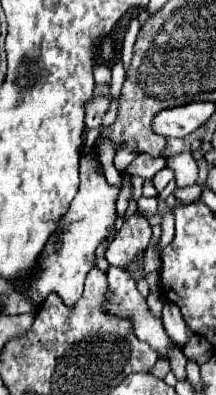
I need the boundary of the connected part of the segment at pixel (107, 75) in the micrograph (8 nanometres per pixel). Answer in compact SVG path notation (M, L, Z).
M101 64L101 66L95 66L95 82L97 84L111 84L111 68L107 64Z

